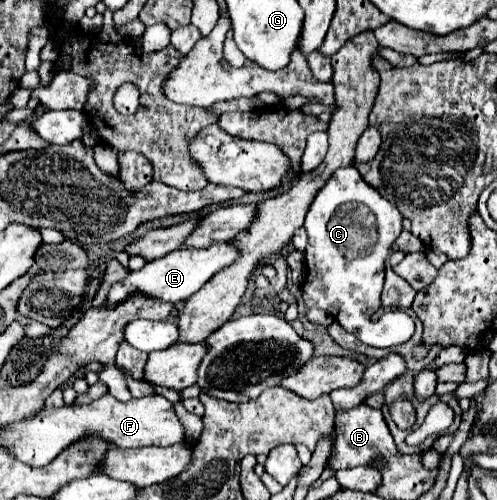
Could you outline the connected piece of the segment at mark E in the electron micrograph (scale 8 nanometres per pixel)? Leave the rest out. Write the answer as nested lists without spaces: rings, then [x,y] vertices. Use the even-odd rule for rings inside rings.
[[[228,242],[212,244],[212,248],[206,248],[206,250],[174,250],[166,256],[162,256],[160,260],[146,262],[146,266],[142,270],[128,272],[126,278],[112,284],[104,306],[106,308],[116,306],[134,294],[154,298],[158,302],[176,304],[180,300],[186,300],[188,296],[192,296],[192,292],[198,292],[198,288],[204,282],[208,282],[214,276],[214,272],[218,272],[220,268],[226,268],[228,264],[232,264],[232,260],[236,260],[236,250]]]

